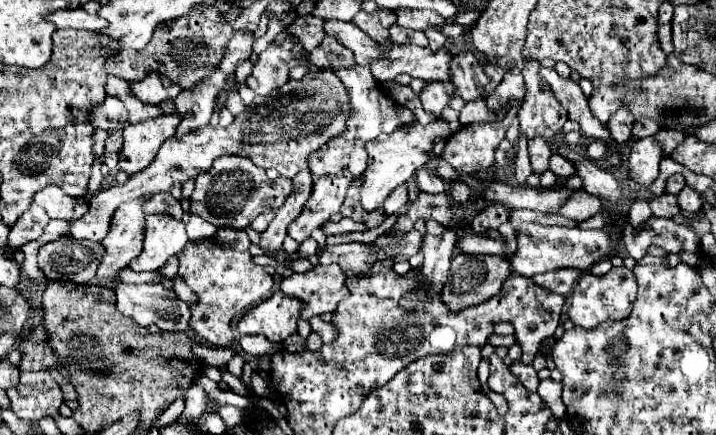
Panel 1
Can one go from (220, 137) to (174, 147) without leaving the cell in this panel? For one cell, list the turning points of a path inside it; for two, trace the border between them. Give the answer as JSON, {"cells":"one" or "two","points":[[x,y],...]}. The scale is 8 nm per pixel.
{"cells":"one","points":[[206,134],[178,147]]}

